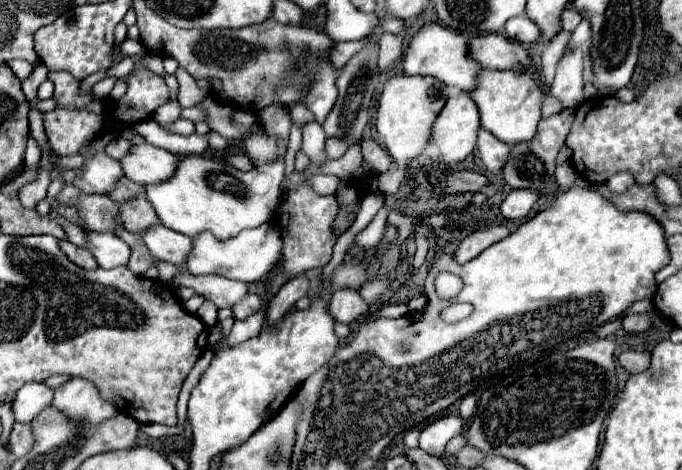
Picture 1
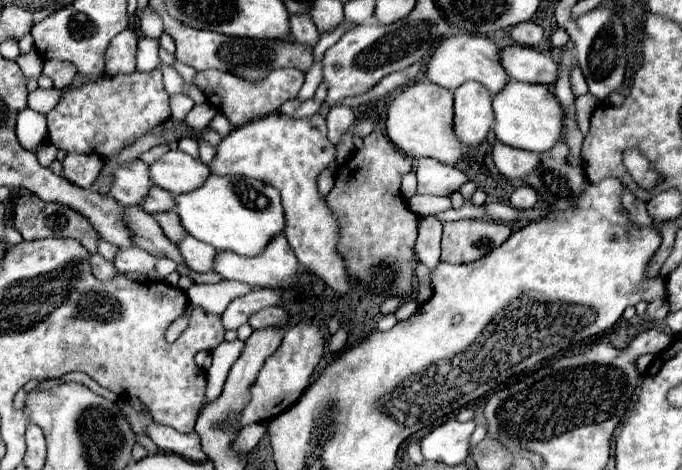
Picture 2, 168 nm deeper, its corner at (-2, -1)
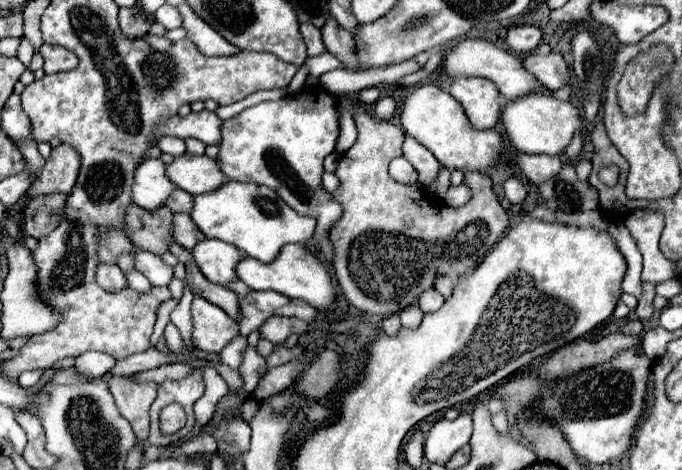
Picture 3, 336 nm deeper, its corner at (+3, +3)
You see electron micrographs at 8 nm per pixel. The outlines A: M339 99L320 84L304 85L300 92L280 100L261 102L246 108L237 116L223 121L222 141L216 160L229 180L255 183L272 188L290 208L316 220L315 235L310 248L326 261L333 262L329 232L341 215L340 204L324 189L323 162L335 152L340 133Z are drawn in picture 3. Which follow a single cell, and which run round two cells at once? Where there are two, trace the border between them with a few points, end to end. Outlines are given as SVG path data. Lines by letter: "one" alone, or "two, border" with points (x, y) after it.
A: one

